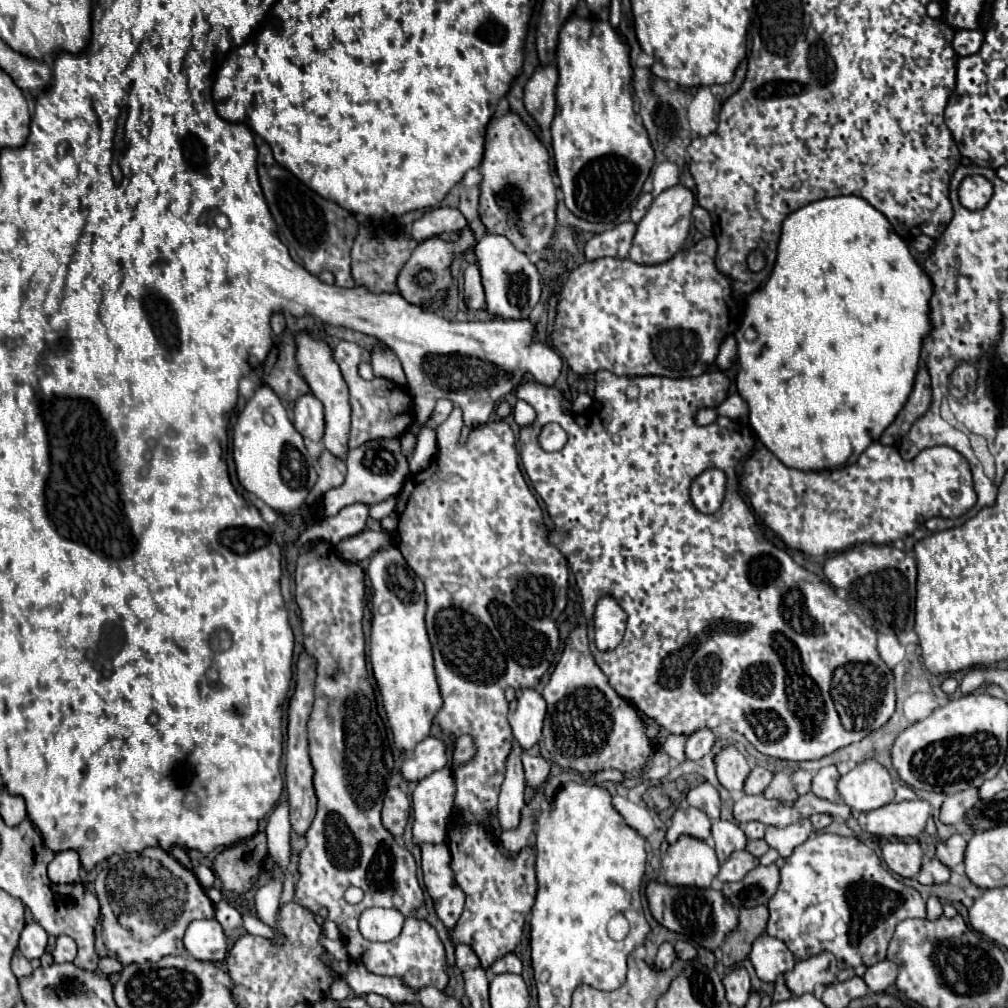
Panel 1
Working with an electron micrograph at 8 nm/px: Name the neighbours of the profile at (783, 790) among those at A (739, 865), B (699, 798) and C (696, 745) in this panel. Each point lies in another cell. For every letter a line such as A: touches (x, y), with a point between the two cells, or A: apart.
A: apart
B: apart
C: apart

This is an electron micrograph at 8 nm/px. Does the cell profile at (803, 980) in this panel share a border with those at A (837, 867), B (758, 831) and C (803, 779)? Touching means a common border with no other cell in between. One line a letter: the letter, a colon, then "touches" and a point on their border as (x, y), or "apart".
A: touches (821, 953)
B: apart
C: apart

